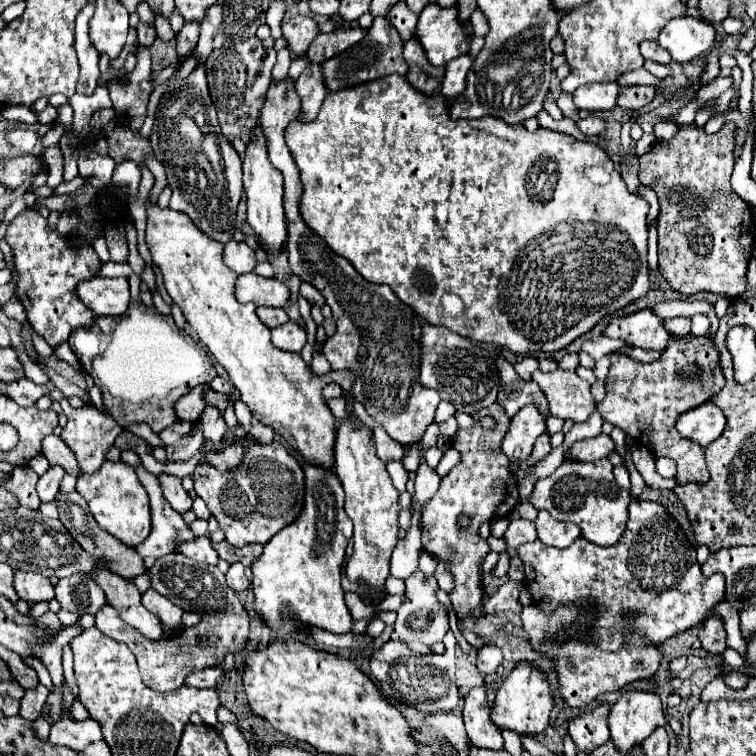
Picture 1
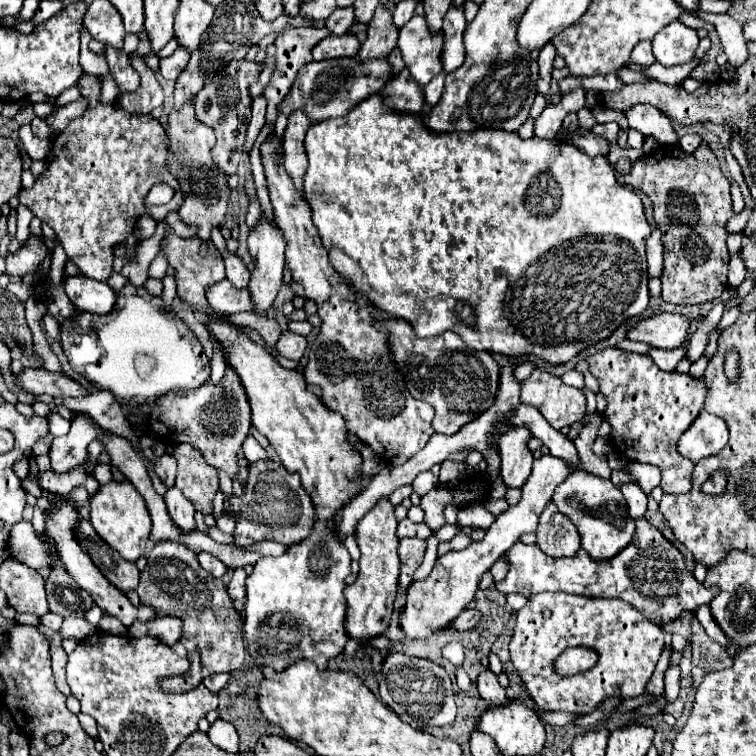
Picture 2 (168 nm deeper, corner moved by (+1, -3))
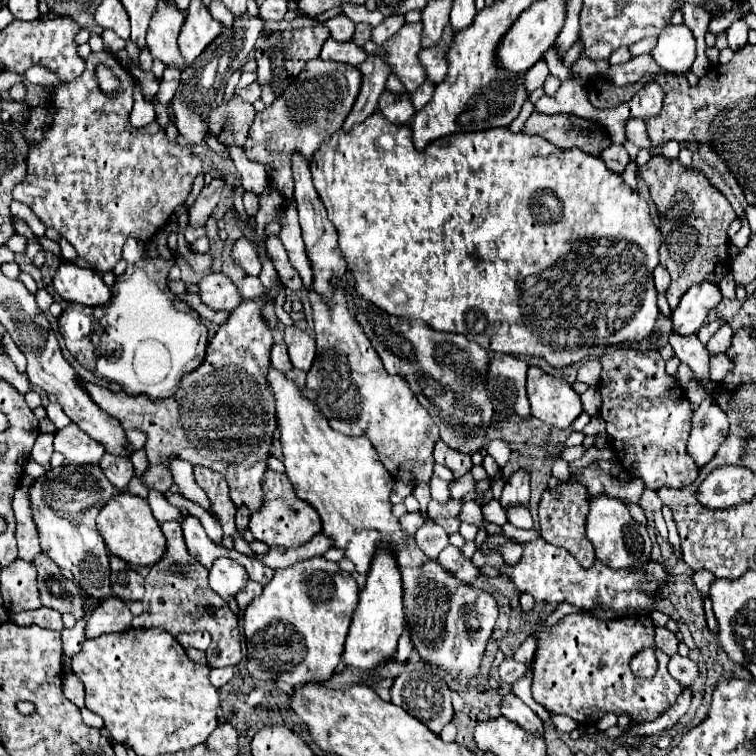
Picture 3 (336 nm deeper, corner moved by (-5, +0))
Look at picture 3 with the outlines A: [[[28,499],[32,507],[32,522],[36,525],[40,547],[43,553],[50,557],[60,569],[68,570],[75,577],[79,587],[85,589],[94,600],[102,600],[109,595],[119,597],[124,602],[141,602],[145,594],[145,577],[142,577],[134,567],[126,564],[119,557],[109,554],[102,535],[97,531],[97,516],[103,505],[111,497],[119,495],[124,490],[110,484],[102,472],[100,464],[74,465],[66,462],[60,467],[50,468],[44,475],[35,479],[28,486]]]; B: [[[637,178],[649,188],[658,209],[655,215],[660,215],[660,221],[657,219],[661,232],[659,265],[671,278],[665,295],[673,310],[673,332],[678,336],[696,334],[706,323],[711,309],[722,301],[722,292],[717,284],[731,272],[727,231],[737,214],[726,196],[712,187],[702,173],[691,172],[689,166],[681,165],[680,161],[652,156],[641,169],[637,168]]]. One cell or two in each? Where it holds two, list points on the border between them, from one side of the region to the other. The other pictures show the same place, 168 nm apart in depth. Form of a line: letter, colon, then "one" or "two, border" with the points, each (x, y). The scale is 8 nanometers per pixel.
A: two, border (110, 554), (108, 577), (112, 594)
B: two, border (716, 284), (710, 280), (697, 282), (681, 297), (678, 304), (672, 309)

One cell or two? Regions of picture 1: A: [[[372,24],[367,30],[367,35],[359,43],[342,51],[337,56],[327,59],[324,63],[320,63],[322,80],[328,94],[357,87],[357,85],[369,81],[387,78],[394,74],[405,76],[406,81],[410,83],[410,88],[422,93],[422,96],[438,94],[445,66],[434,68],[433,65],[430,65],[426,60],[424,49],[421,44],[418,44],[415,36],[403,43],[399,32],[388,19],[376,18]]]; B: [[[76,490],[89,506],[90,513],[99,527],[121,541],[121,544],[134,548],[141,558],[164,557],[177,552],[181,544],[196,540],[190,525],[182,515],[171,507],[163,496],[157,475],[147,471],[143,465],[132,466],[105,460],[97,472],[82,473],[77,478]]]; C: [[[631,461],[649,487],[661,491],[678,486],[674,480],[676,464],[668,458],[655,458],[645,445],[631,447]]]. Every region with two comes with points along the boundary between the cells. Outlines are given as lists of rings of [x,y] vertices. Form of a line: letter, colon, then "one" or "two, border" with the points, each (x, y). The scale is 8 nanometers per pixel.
A: two, border (404, 43), (402, 59), (407, 65), (405, 75)
B: two, border (134, 466), (133, 472), (149, 500), (151, 519), (148, 535), (134, 548)
C: two, border (656, 458), (654, 461), (655, 469), (662, 476), (673, 478)

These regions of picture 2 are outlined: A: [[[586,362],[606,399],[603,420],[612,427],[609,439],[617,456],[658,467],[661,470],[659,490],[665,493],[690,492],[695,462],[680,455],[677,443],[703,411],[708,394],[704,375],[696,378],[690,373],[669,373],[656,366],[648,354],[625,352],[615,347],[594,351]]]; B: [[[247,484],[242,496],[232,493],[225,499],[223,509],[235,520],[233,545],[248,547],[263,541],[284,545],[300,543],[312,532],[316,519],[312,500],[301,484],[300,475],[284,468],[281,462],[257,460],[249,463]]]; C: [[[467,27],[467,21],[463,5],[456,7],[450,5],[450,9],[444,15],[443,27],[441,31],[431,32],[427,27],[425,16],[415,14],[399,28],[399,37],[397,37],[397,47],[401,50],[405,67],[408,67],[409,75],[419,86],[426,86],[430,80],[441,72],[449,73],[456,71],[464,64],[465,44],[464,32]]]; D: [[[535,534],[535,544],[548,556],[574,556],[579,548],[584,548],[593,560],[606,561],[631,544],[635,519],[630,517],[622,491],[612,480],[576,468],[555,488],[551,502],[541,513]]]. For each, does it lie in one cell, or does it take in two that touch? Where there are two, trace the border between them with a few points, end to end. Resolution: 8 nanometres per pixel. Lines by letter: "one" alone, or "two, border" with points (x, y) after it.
A: one
B: one
C: two, border (441, 31), (443, 45), (440, 58), (443, 71)
D: two, border (551, 501), (576, 528), (580, 536), (581, 547)

